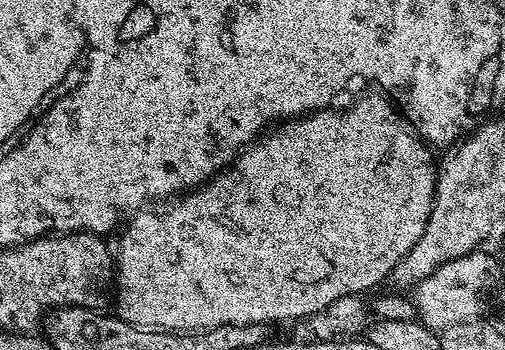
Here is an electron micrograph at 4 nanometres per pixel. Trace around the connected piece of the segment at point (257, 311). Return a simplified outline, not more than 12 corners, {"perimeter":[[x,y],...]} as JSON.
{"perimeter":[[381,93],[137,211],[117,317],[309,319],[385,283],[436,166]]}

